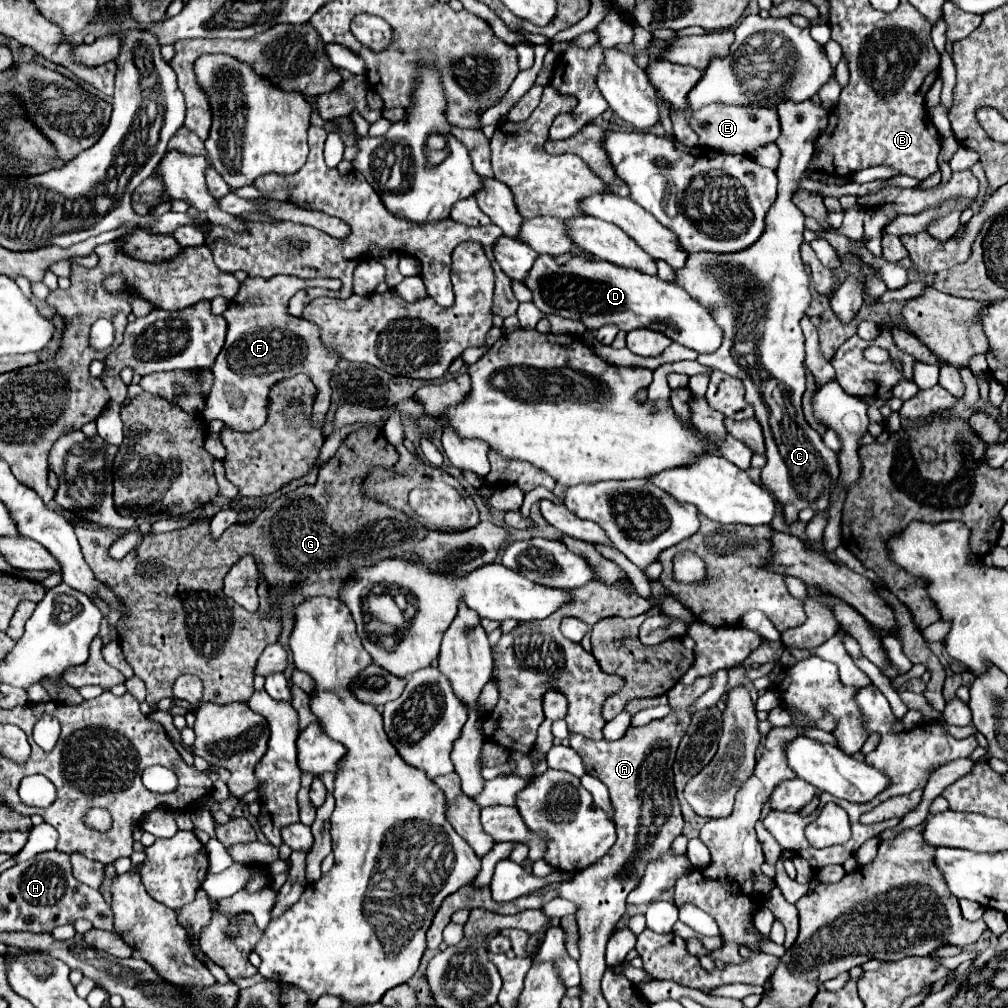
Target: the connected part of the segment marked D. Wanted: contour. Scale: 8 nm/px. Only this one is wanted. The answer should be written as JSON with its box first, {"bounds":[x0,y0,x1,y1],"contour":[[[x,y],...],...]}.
{"bounds":[524,254,722,354],"contour":[[[540,254],[524,284],[530,288],[532,302],[538,310],[582,320],[586,328],[600,328],[604,324],[616,324],[624,332],[650,328],[700,354],[714,352],[722,344],[722,330],[710,312],[692,300],[684,288],[664,282],[658,276],[636,272],[634,268],[620,268],[604,260],[586,260],[580,256],[558,264],[554,256]]]}

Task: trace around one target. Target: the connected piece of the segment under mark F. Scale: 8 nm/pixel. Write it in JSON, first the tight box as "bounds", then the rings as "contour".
{"bounds":[202,276,342,432],"contour":[[[272,276],[272,278],[246,278],[240,284],[238,294],[232,298],[232,302],[228,304],[228,308],[224,310],[224,320],[228,322],[228,332],[226,332],[226,342],[222,352],[218,354],[214,366],[212,366],[212,374],[216,376],[216,384],[212,384],[212,392],[208,394],[208,404],[206,410],[202,412],[204,420],[212,420],[218,418],[224,424],[242,430],[242,432],[250,432],[260,428],[266,422],[266,404],[268,404],[268,392],[270,386],[276,384],[278,380],[290,378],[298,372],[306,374],[314,386],[318,388],[318,396],[316,396],[316,404],[312,408],[314,426],[322,426],[324,424],[324,414],[330,406],[330,378],[332,378],[332,368],[336,368],[336,364],[340,362],[340,354],[330,348],[328,344],[324,344],[324,340],[320,338],[320,328],[304,318],[296,318],[288,312],[288,300],[306,286],[323,286],[330,290],[336,290],[341,287],[342,282],[335,278],[315,278],[311,280],[300,280],[296,276]]]}

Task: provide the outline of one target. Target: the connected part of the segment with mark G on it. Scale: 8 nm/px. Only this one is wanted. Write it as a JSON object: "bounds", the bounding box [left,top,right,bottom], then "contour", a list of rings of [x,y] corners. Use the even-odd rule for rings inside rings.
{"bounds":[74,404,508,704],"contour":[[[342,404],[334,414],[334,430],[340,430],[346,424],[362,424],[362,428],[350,432],[336,450],[336,454],[320,466],[318,482],[298,486],[296,490],[274,498],[250,524],[236,522],[230,528],[226,528],[218,540],[210,540],[208,520],[198,520],[174,532],[148,536],[122,562],[116,562],[108,556],[108,546],[120,534],[124,534],[124,530],[110,532],[102,528],[90,528],[84,524],[78,524],[74,528],[78,542],[82,546],[84,560],[88,560],[88,566],[92,568],[96,580],[100,580],[100,584],[104,584],[106,588],[112,588],[112,592],[120,596],[124,610],[128,612],[128,616],[120,620],[120,646],[134,674],[146,684],[148,704],[158,704],[162,698],[172,698],[172,684],[180,674],[196,674],[204,682],[202,702],[214,702],[214,704],[246,702],[248,696],[252,696],[254,666],[260,654],[264,652],[264,648],[276,642],[280,634],[280,624],[278,624],[278,612],[272,610],[270,616],[258,616],[256,612],[246,612],[234,600],[228,600],[224,596],[222,580],[230,570],[230,566],[244,554],[252,554],[256,558],[256,564],[264,570],[270,588],[286,588],[290,584],[298,584],[306,598],[320,594],[336,598],[350,570],[354,570],[356,566],[372,566],[374,562],[390,556],[408,558],[410,554],[418,554],[424,560],[424,564],[428,564],[432,570],[456,572],[456,574],[466,574],[482,564],[490,564],[496,560],[498,550],[508,540],[506,528],[500,528],[492,522],[480,522],[478,526],[464,532],[426,530],[422,524],[408,518],[404,512],[392,510],[386,504],[378,504],[362,496],[360,482],[366,476],[366,472],[374,464],[392,466],[400,458],[396,448],[384,438],[382,424],[386,418],[388,418],[386,406],[368,408],[358,404]],[[142,560],[162,562],[166,566],[164,574],[152,574],[146,578],[138,576],[136,562]]]}

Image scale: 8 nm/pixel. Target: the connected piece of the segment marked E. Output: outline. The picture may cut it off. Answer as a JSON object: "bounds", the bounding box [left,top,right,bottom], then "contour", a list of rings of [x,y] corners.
{"bounds":[690,104,780,154],"contour":[[[710,104],[690,118],[690,128],[700,136],[700,144],[726,154],[752,154],[772,144],[780,136],[780,118],[774,108],[740,108],[726,104]]]}

